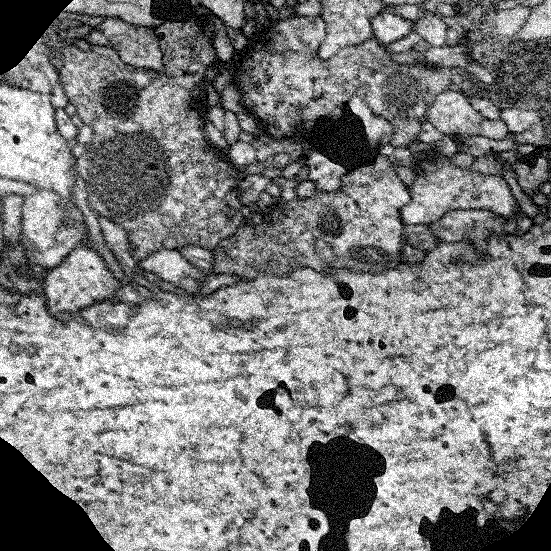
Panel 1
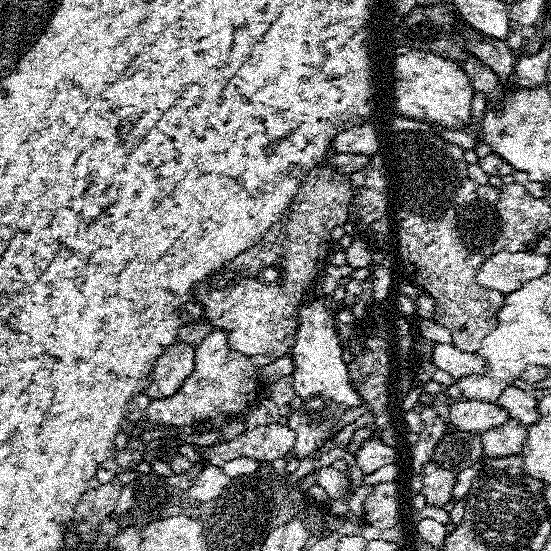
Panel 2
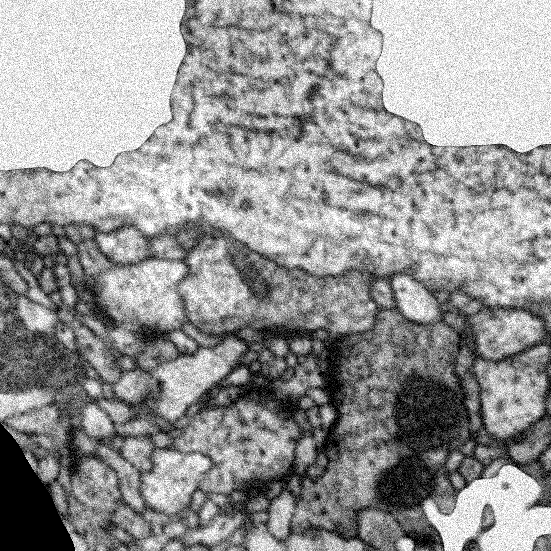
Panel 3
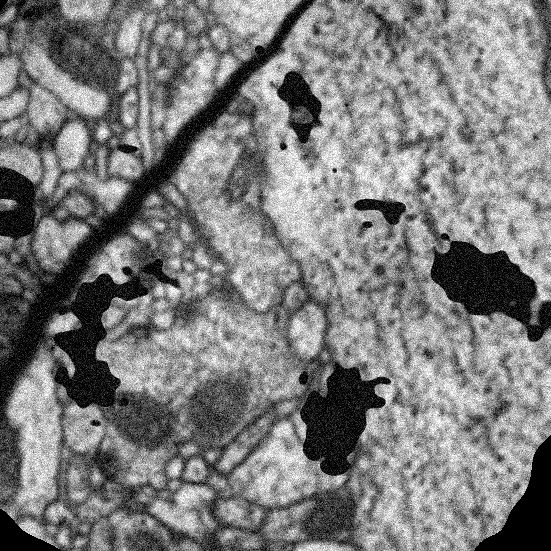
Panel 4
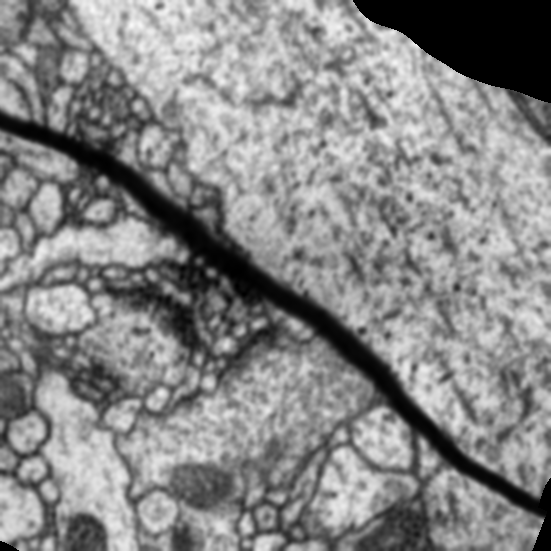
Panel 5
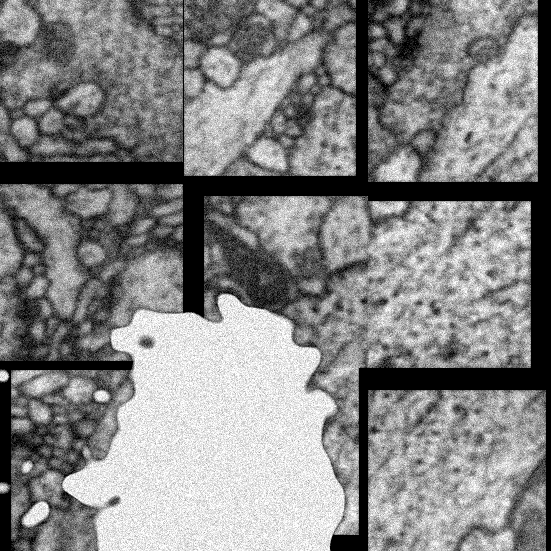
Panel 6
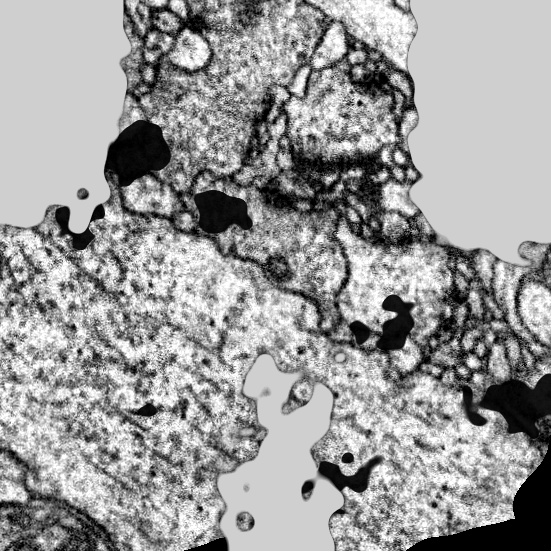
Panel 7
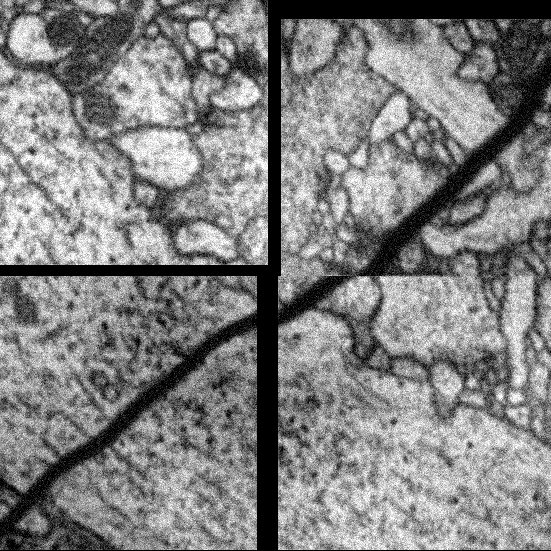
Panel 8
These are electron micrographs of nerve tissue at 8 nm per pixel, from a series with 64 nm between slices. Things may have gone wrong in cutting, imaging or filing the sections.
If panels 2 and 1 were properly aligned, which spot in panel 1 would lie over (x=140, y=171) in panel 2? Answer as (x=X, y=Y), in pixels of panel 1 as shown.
(x=358, y=392)

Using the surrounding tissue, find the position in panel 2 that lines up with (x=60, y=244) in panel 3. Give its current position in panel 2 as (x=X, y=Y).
(x=144, y=434)

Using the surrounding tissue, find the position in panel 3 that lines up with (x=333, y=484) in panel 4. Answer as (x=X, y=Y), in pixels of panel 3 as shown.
(x=546, y=358)

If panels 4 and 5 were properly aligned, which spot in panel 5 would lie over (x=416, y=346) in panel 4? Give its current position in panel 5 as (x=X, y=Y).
(x=436, y=377)

